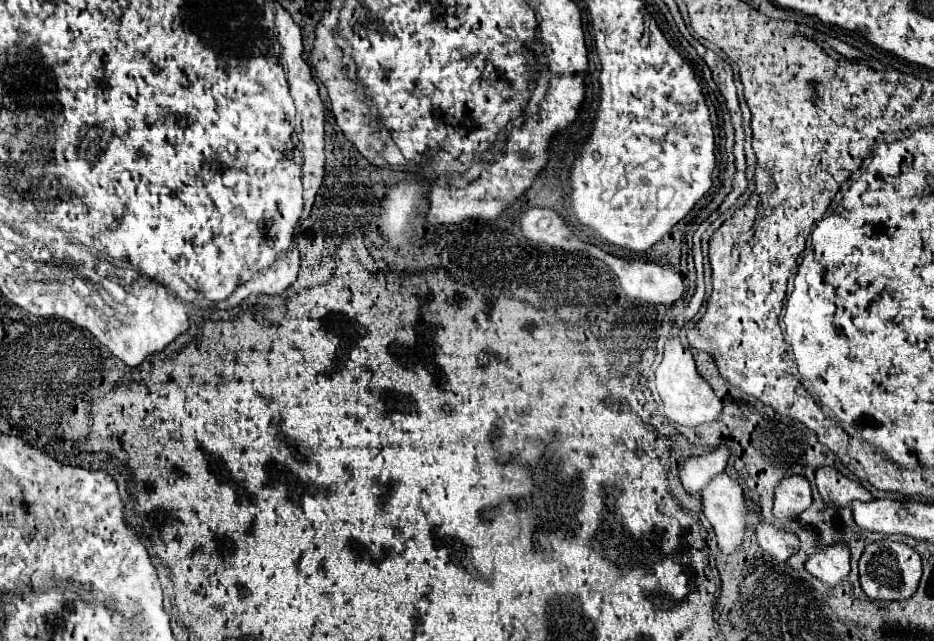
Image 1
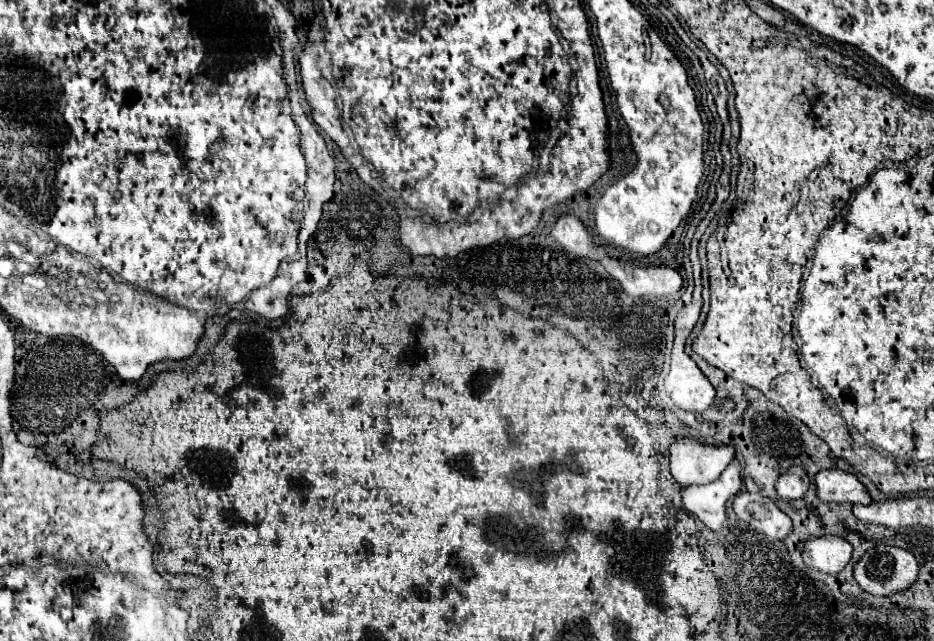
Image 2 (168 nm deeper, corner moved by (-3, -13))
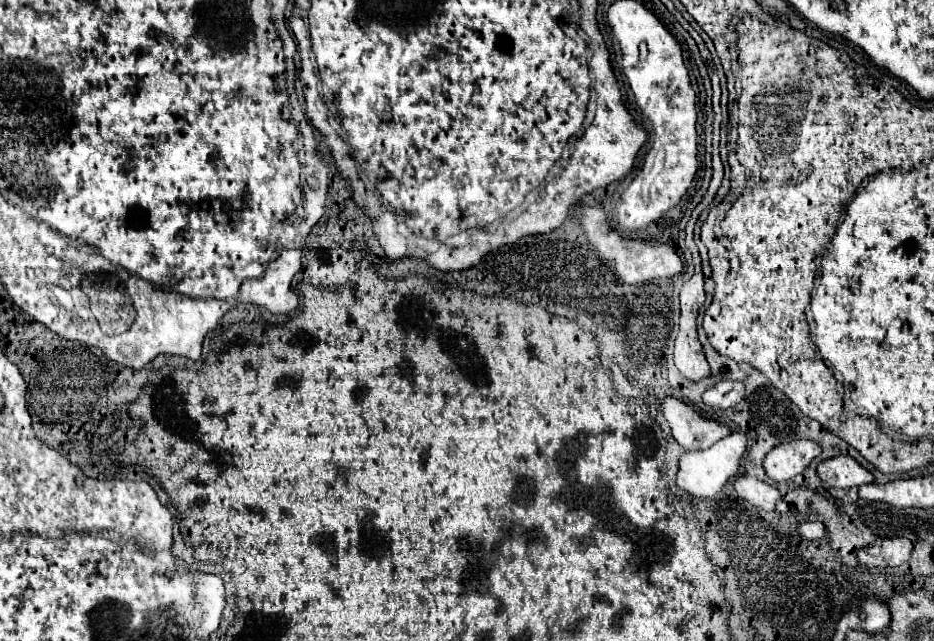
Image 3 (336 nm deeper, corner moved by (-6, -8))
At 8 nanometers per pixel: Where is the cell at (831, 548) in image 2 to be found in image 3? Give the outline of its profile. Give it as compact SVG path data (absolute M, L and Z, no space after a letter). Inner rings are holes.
M803 521L797 525L797 533L803 541L817 541L825 537L825 525L819 521Z

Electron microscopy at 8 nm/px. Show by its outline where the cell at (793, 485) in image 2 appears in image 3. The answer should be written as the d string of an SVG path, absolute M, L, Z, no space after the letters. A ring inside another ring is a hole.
M811 441L783 443L775 447L775 451L767 453L763 467L765 467L765 473L773 481L781 483L781 481L789 481L795 475L803 473L819 453L821 453L821 447Z

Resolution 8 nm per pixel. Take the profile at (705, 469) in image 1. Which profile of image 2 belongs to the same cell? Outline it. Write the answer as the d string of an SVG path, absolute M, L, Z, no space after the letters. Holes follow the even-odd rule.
M674 438L670 444L670 468L680 486L716 480L734 458L732 446L702 444L692 438Z

